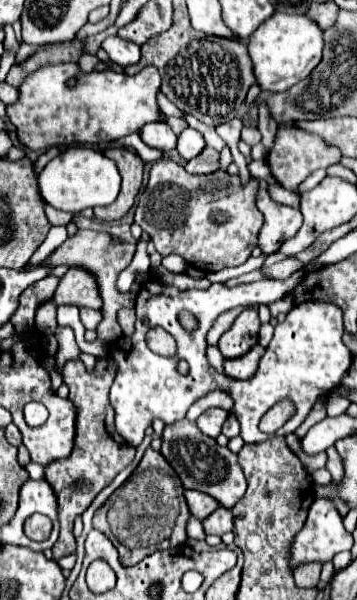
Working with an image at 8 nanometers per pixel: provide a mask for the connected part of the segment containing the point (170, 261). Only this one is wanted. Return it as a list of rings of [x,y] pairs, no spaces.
[[[175,254],[165,256],[165,258],[163,258],[163,266],[165,266],[167,270],[171,270],[171,272],[185,272],[185,270],[187,270],[187,262],[185,262],[181,256],[175,256]]]

